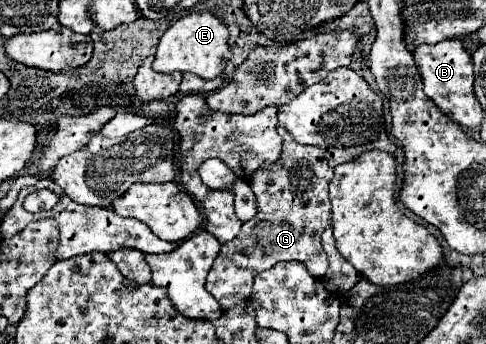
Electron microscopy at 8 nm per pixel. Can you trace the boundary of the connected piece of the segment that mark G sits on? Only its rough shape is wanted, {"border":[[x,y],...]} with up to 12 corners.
{"border":[[277,125],[283,155],[251,175],[259,213],[221,247],[205,289],[229,309],[255,275],[327,271],[323,151]]}

